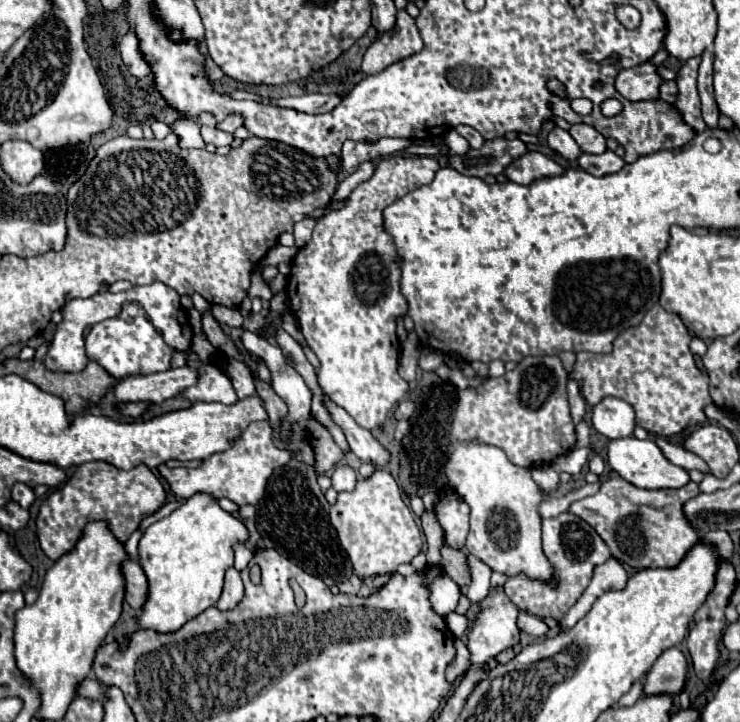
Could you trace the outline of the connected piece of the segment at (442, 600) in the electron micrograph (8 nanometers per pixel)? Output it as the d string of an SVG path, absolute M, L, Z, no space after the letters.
M439 577L435 579L429 587L431 589L431 603L433 603L433 609L439 613L439 615L449 615L451 611L455 611L457 607L457 601L461 597L461 587L449 577Z

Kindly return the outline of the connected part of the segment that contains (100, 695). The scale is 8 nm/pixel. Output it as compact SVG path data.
M85 677L79 685L77 685L77 695L81 697L89 697L89 699L97 699L97 701L103 701L105 703L105 691L107 687L101 685L97 679L93 677Z

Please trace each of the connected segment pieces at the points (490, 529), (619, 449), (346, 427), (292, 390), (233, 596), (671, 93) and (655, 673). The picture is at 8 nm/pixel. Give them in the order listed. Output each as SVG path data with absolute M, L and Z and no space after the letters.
M453 443L449 451L449 463L445 465L449 485L465 499L465 503L471 507L471 529L465 539L467 553L481 559L485 565L491 567L491 571L501 571L507 577L513 575L527 575L529 579L545 581L557 587L557 577L553 571L553 565L549 559L545 559L543 547L541 547L541 515L539 505L543 501L541 489L531 479L529 469L513 465L505 453L497 447L479 445L479 443Z
M629 437L629 439L609 441L607 461L609 461L611 469L615 469L623 479L627 479L629 483L633 483L635 487L641 487L641 489L677 489L689 481L687 471L677 465L671 465L663 457L663 453L655 445L655 441L651 441L651 439L639 441L635 437Z
M325 395L325 409L329 411L331 419L343 429L351 451L359 459L371 461L371 463L377 463L377 465L385 465L389 461L389 453L371 435L371 431L367 431L361 425L357 425L355 419L343 407L337 407L337 403L333 403L333 399L329 399L329 395Z
M243 329L243 331L241 331L241 343L243 343L243 347L245 347L249 353L259 355L259 357L267 363L267 367L271 369L275 389L277 389L277 393L281 395L281 399L283 399L283 401L287 403L287 407L289 407L289 419L291 419L291 449L297 451L295 457L301 459L301 461L305 461L305 463L309 463L309 465L313 465L317 473L325 473L325 471L333 469L333 467L341 461L343 451L337 447L337 443L333 441L333 437L329 435L329 431L311 417L311 397L313 397L313 395L311 395L309 387L305 385L305 381L301 379L301 375L299 375L293 367L285 365L285 357L283 357L281 349L279 349L277 345L271 345L271 343L269 343L267 339L263 339L261 335L257 335L257 333L249 331L249 329Z
M227 569L225 573L225 587L223 587L223 595L217 601L217 609L219 611L229 611L233 607L239 605L239 601L243 599L243 583L241 583L241 575L237 569Z
M665 81L661 85L661 99L665 99L667 103L673 103L673 99L677 99L677 83L675 81Z
M671 647L649 669L645 677L645 695L655 693L679 695L685 679L687 679L687 659L677 647Z

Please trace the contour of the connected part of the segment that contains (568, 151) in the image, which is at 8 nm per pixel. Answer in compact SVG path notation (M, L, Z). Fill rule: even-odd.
M555 127L555 129L549 131L547 143L549 143L549 147L553 151L557 151L567 161L573 161L573 159L577 159L577 155L581 155L581 149L577 147L575 139L565 129L561 129L561 127Z

